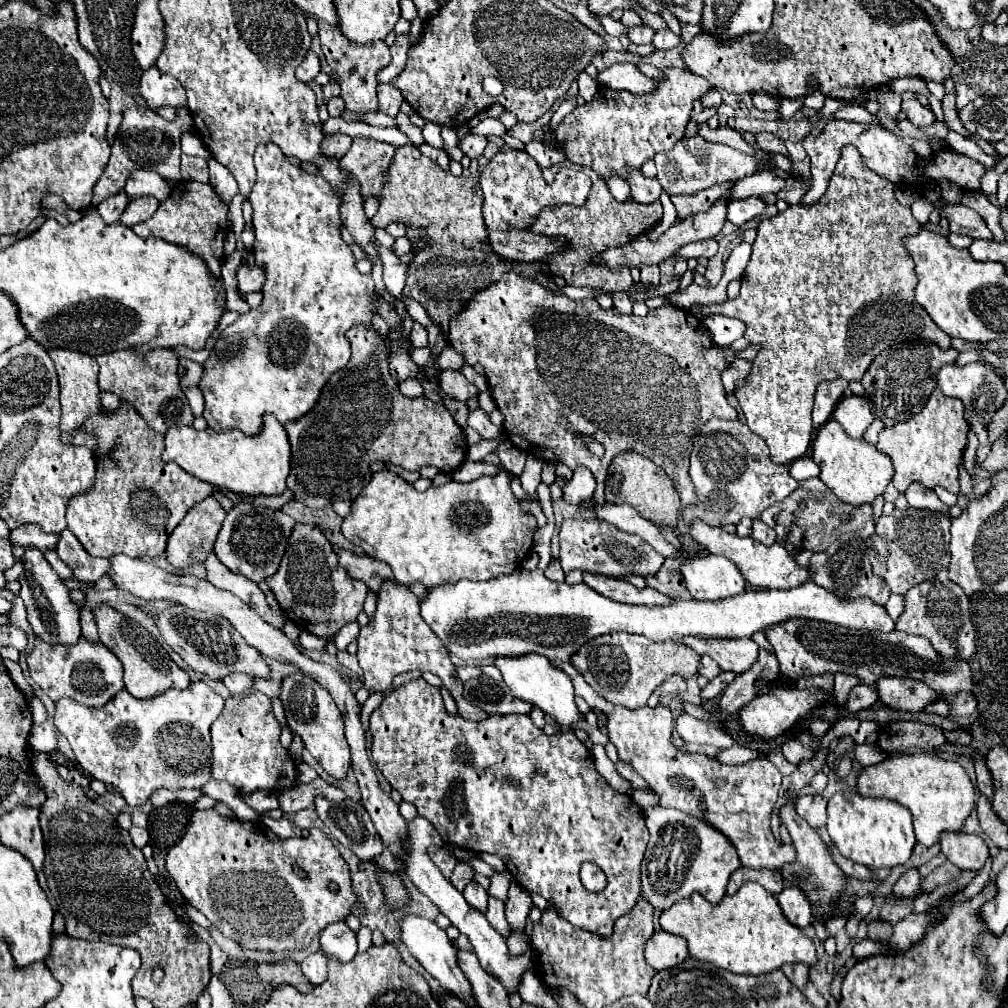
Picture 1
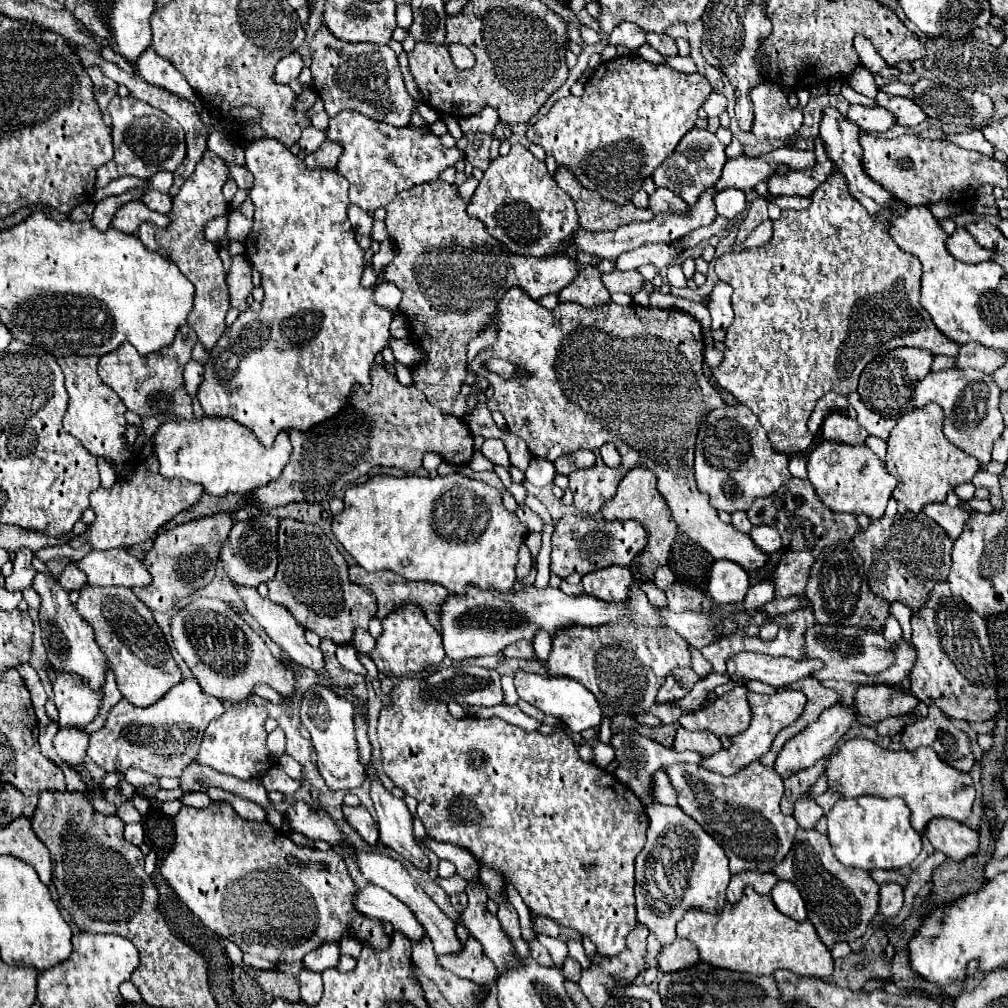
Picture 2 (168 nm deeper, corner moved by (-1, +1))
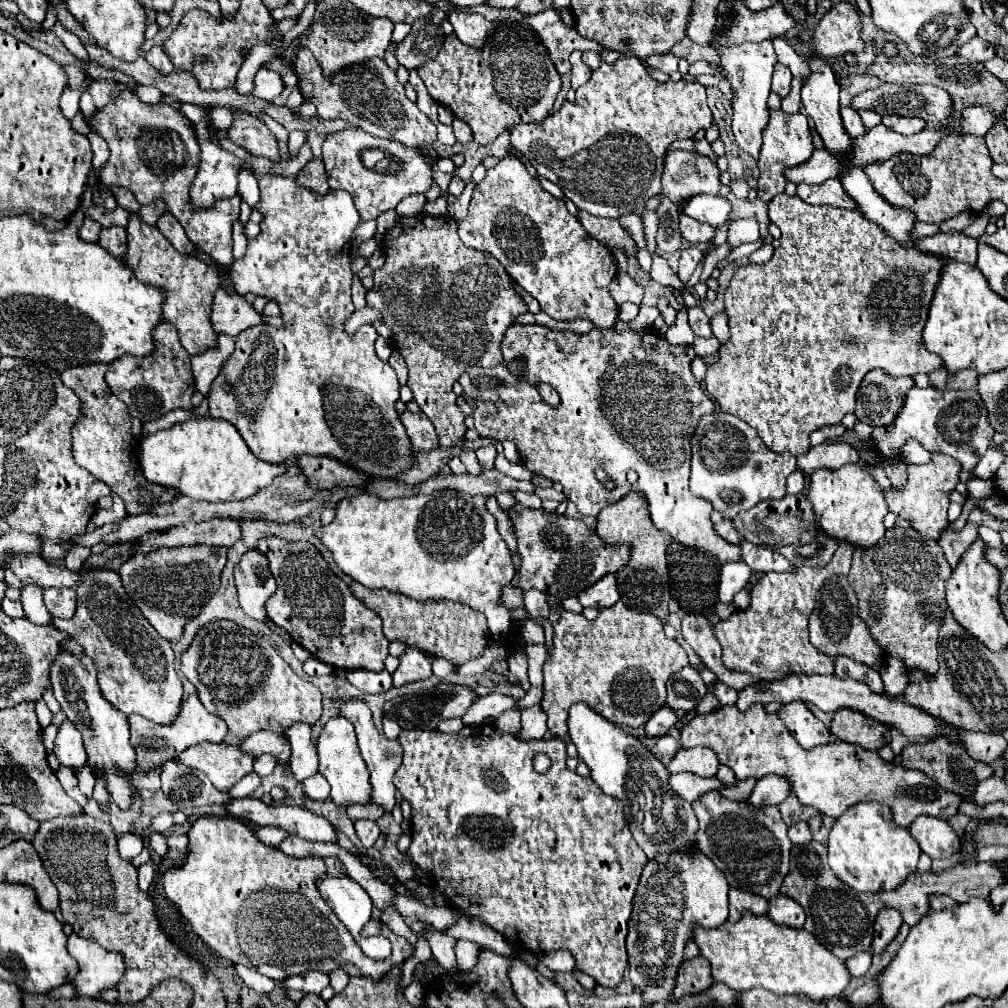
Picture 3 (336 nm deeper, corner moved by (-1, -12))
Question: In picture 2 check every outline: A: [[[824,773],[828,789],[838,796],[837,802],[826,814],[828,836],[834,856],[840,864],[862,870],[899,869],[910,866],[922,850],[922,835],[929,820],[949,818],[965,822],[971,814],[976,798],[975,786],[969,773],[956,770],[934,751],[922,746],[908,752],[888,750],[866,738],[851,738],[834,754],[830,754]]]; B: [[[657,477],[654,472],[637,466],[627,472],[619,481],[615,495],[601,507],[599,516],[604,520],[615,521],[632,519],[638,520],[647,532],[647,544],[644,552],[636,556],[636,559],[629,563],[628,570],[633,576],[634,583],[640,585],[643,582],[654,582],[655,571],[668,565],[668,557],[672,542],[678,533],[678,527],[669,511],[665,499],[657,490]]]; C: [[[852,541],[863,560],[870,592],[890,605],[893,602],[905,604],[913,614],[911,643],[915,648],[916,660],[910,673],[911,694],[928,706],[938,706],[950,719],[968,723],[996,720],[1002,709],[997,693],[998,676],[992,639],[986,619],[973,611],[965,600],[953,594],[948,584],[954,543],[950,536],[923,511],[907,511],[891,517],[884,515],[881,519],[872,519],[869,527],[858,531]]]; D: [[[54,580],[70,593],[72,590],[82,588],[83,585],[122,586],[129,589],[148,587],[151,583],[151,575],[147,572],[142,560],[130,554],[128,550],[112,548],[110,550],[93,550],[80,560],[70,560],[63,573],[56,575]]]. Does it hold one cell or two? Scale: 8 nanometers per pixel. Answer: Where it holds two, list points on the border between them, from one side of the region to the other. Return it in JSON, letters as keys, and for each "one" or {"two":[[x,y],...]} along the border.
{"A":{"two":[[838,796],[899,796],[909,810],[912,826],[921,835]]},"B":"one","C":{"two":[[946,581],[938,583],[929,592],[925,602],[913,614]]},"D":{"two":[[70,563],[78,567],[86,576],[86,584]]}}

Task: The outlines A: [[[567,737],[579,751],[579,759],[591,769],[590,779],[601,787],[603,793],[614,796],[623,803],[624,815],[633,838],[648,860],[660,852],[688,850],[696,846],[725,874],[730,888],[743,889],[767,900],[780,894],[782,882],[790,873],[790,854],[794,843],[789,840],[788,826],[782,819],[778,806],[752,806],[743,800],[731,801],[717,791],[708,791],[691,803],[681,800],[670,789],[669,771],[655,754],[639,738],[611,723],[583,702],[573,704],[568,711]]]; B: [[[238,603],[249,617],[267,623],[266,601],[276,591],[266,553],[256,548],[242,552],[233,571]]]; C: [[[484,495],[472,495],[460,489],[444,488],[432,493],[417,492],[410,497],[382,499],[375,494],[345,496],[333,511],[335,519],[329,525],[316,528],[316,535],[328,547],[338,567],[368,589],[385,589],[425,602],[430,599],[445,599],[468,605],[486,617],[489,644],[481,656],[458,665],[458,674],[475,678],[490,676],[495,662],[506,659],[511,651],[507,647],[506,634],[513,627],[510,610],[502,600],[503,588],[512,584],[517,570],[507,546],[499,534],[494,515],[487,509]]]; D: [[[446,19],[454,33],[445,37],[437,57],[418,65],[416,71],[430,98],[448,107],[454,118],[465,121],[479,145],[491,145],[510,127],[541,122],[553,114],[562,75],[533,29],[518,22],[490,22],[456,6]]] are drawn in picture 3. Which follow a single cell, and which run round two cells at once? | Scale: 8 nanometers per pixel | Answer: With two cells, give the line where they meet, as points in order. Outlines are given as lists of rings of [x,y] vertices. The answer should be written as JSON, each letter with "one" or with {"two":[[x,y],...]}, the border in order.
{"A":{"two":[[690,803],[693,816],[697,822],[695,831],[696,845]]},"B":"one","C":"one","D":{"two":[[498,22],[481,45],[473,46],[463,42],[454,34],[454,31]]}}

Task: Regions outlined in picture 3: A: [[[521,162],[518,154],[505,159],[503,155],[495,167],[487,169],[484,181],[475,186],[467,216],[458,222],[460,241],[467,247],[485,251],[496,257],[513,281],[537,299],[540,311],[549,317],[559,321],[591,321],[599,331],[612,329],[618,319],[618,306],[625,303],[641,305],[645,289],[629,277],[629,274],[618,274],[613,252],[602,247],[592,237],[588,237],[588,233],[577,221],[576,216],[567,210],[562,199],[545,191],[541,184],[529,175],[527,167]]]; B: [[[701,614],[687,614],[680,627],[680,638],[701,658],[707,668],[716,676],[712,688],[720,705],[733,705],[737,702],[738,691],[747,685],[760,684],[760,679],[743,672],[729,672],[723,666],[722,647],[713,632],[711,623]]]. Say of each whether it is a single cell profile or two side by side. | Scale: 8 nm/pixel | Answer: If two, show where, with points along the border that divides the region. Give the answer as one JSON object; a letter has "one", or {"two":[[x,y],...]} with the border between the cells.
{"A":{"two":[[617,273],[608,285],[608,290],[610,296],[618,305]]},"B":{"two":[[716,680],[724,682],[737,691]]}}

